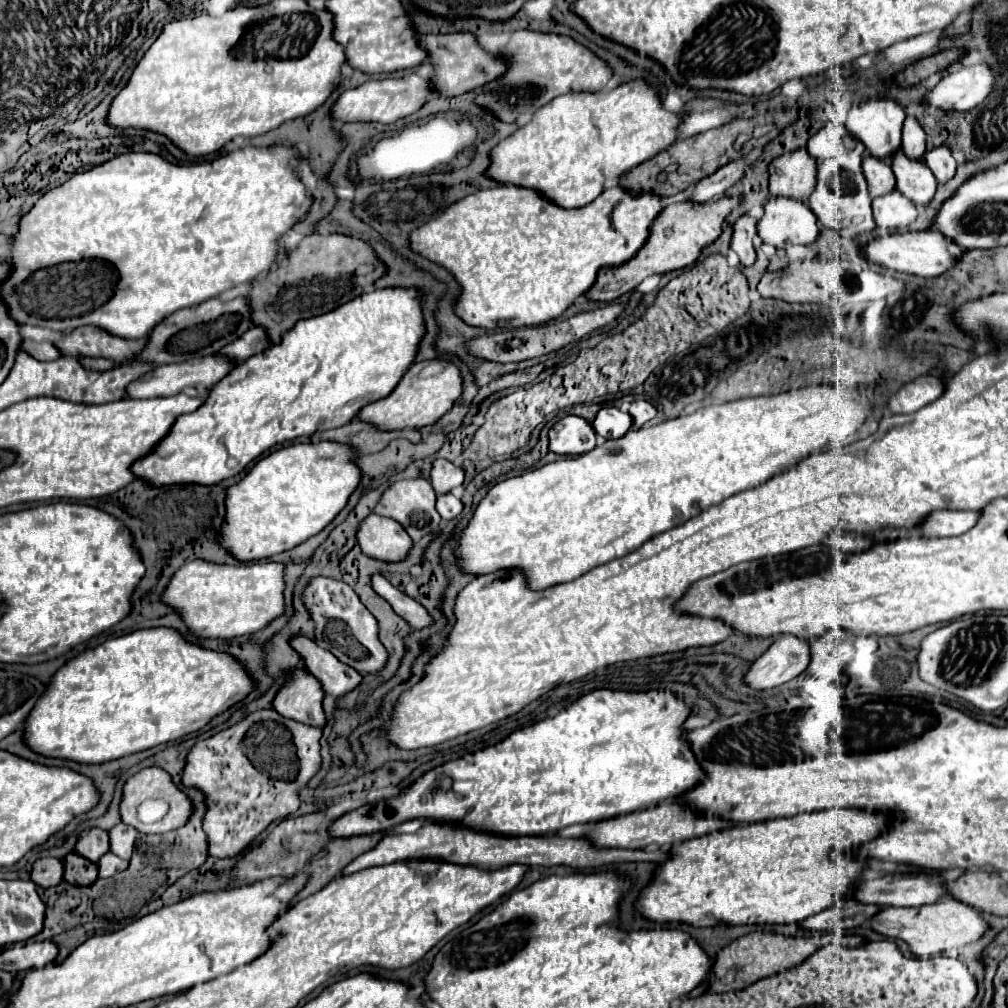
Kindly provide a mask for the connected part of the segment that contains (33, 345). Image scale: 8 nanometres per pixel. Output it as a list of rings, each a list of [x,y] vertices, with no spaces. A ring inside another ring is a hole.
[[[24,339],[20,345],[20,351],[32,355],[38,361],[54,361],[60,359],[60,351],[52,341],[34,341],[34,339]]]

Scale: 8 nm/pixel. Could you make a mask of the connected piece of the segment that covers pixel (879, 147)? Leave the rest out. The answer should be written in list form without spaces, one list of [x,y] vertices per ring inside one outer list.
[[[874,99],[848,111],[846,127],[864,145],[868,155],[890,159],[902,143],[902,123],[906,113],[892,99]]]

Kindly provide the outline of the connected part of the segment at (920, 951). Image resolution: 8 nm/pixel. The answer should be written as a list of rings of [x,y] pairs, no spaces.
[[[940,897],[936,903],[912,907],[912,909],[884,907],[868,921],[868,927],[884,937],[904,941],[910,953],[916,957],[938,955],[950,947],[962,947],[966,943],[978,941],[988,929],[984,915],[980,911],[966,907],[966,903],[956,903],[954,899],[948,899],[948,897]]]

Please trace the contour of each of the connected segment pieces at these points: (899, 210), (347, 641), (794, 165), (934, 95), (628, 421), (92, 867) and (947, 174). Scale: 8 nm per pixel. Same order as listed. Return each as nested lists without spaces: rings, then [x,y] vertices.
[[[898,189],[872,201],[878,231],[898,231],[916,219],[916,207]]]
[[[312,577],[308,587],[302,591],[302,603],[314,621],[314,637],[320,647],[328,649],[342,663],[350,665],[356,671],[374,673],[380,671],[388,659],[386,649],[378,641],[378,623],[368,615],[368,609],[358,601],[358,595],[344,581],[330,577]]]
[[[806,149],[776,157],[768,165],[769,197],[790,197],[807,204],[816,184],[816,159]]]
[[[984,63],[966,65],[934,85],[926,99],[942,109],[966,111],[976,107],[976,103],[982,103],[988,93],[992,93],[992,83],[994,75]]]
[[[602,407],[594,419],[594,431],[604,439],[620,439],[632,427],[632,417],[618,407]]]
[[[68,853],[62,859],[62,865],[64,865],[64,879],[72,885],[92,885],[98,879],[96,863],[76,853]]]
[[[940,145],[940,147],[934,147],[932,151],[928,151],[924,155],[928,167],[932,169],[932,173],[936,175],[938,183],[946,183],[948,179],[954,177],[956,173],[956,159],[952,157],[950,149],[946,145]]]

